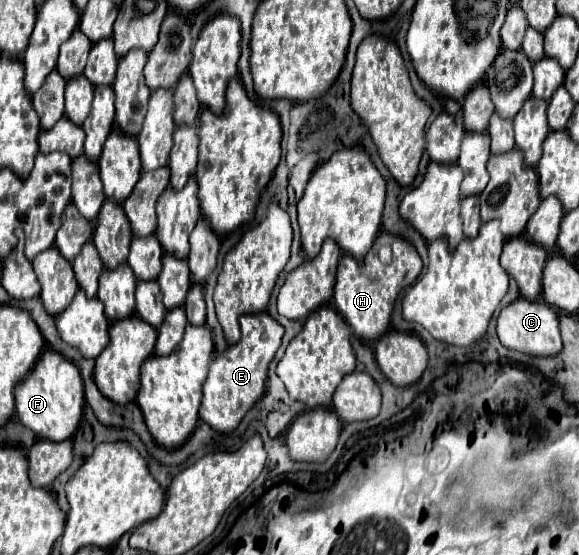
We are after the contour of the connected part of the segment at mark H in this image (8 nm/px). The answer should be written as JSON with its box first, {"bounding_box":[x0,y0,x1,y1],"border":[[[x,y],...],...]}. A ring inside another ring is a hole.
{"bounding_box":[333,233,421,339],"border":[[[381,233],[363,261],[357,261],[351,255],[343,255],[339,261],[337,283],[333,293],[339,315],[349,323],[357,337],[379,339],[389,329],[389,319],[397,295],[401,293],[401,289],[405,289],[417,279],[421,267],[421,257],[413,243],[391,233]]]}

